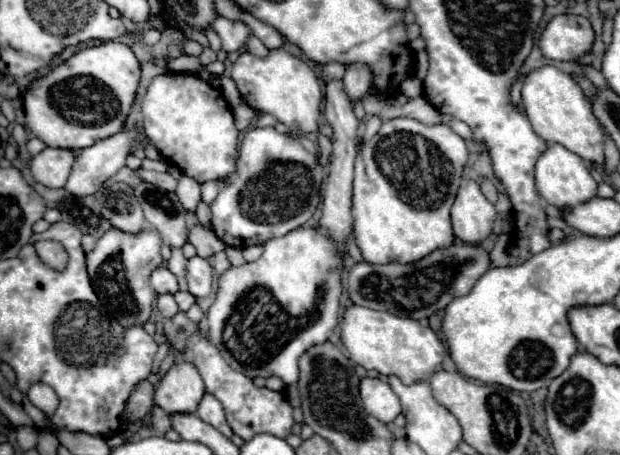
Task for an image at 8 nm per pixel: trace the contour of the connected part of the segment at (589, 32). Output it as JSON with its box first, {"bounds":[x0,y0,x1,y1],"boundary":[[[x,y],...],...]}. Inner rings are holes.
{"bounds":[538,16,594,60],"boundary":[[[554,16],[540,32],[538,48],[548,60],[578,60],[590,52],[594,30],[582,16]]]}

